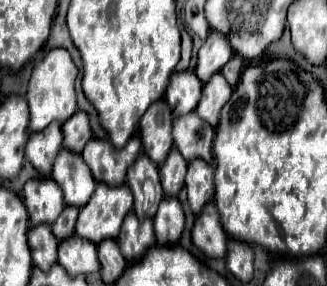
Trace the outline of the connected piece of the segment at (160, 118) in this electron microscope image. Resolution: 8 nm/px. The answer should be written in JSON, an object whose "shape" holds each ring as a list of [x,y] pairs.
{"shape":[[[163,98],[153,102],[139,122],[143,152],[155,164],[163,164],[163,160],[167,158],[167,152],[173,146],[171,126],[173,126],[173,110],[167,106]]]}

